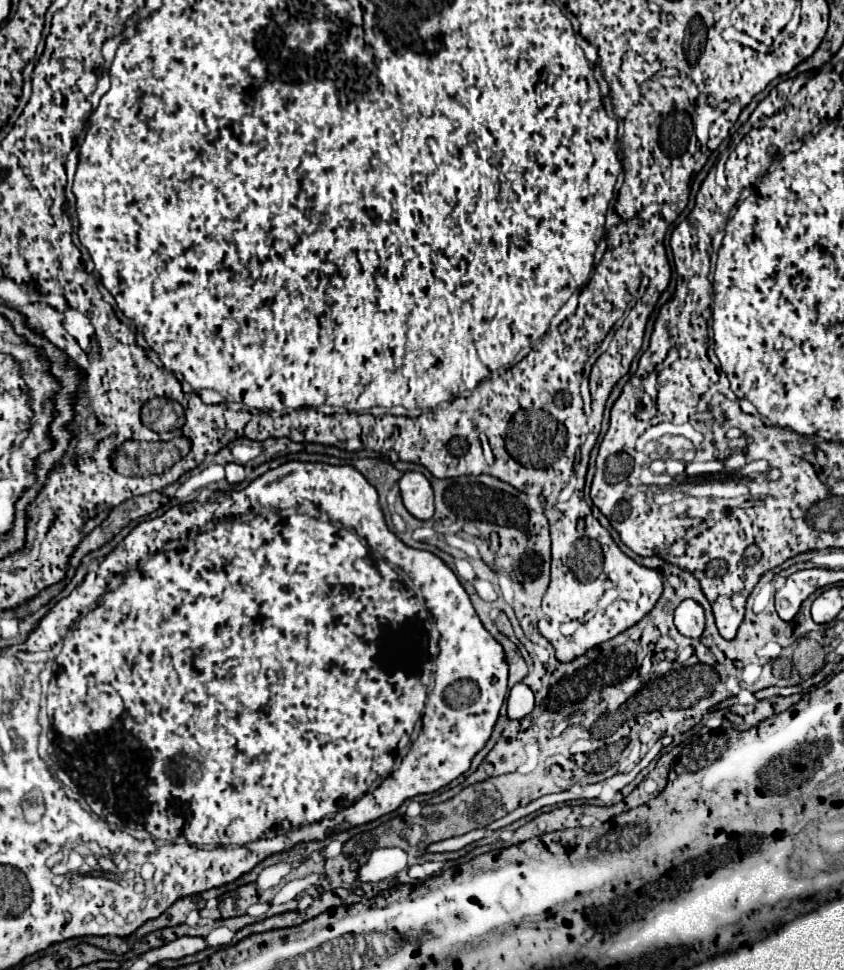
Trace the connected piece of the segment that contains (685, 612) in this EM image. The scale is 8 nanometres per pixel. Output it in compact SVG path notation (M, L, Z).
M684 600L674 612L674 624L680 634L698 638L704 632L704 610L694 600Z

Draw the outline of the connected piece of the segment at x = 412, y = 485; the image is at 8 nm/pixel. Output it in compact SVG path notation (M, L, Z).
M416 471L406 472L400 480L402 500L404 506L412 516L418 520L428 520L434 514L434 494L432 486L422 473Z

